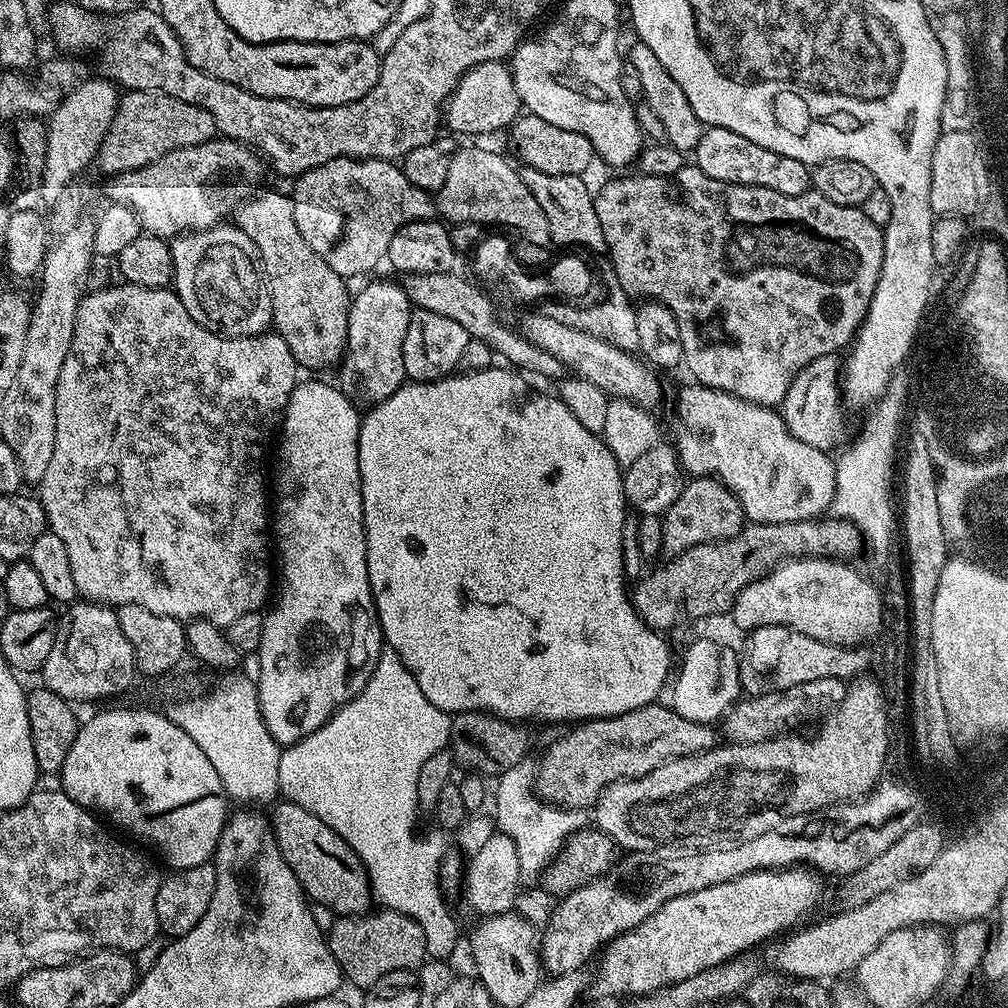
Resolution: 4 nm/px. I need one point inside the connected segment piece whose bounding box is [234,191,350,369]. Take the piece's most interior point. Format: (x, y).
(310, 302)

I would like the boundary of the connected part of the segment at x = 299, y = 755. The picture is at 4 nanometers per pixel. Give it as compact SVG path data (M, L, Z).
M385 647L381 651L378 662L364 689L352 700L347 700L341 708L337 708L336 713L321 728L314 730L314 734L303 736L296 744L287 745L281 751L278 762L279 795L289 804L297 804L302 806L302 810L310 810L310 814L314 814L314 818L322 818L322 822L326 822L326 826L330 826L330 830L334 830L334 834L338 834L348 843L350 850L354 850L354 854L358 854L358 858L366 870L368 887L375 903L377 900L380 903L377 905L383 906L389 912L406 914L410 918L414 918L414 922L418 922L418 926L422 926L422 934L426 934L428 956L436 960L446 959L455 950L456 920L448 910L447 902L444 901L446 896L440 887L440 881L432 884L432 852L436 852L436 848L428 848L428 844L424 844L424 840L419 837L420 832L417 829L412 829L418 819L418 812L412 808L412 784L418 786L418 774L422 774L422 765L426 762L426 758L430 758L430 754L445 751L449 747L451 739L452 716L442 711L438 706L434 706L434 702L430 702L430 698L426 698L426 694L422 694L422 686L418 686L418 682L414 682L414 674L410 674L410 670L406 670L406 666L400 661L393 648Z

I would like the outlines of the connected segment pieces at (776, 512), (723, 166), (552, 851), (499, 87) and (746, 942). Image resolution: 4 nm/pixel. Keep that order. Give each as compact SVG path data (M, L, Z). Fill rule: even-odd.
M688 382L688 385L676 396L676 440L674 439L674 447L680 456L681 469L689 477L713 476L719 478L735 492L745 517L753 524L781 524L782 522L814 520L823 517L831 509L832 499L836 493L836 460L833 457L828 457L829 453L825 449L806 446L806 442L794 438L794 434L790 434L786 430L784 420L776 408L764 408L761 404L746 402L734 394L726 394L722 390L708 388L705 384Z
M705 127L702 138L698 138L694 159L695 167L700 168L702 174L718 182L758 186L791 196L797 196L812 188L809 165L798 162L798 158L786 158L786 154L774 154L774 150L766 150L766 146L750 142L750 138L742 138L742 134L734 134L734 130Z
M529 761L497 777L492 796L495 827L514 842L518 851L520 873L525 877L541 875L549 861L560 852L560 848L576 831L583 827L583 813L577 809L560 809L543 801L535 794L535 769Z
M491 60L474 66L460 79L458 86L449 96L448 102L444 106L442 120L446 128L449 128L452 132L461 132L464 136L484 136L487 132L500 132L504 127L505 131L509 126L516 123L521 112L520 95L514 86L511 67L507 63Z
M804 866L781 868L742 874L742 878L718 886L670 898L650 918L603 945L598 956L600 969L596 972L597 994L646 996L657 988L686 982L686 978L694 978L702 970L727 964L762 940L771 941L775 932L784 934L795 929L824 892L819 879L823 880Z

